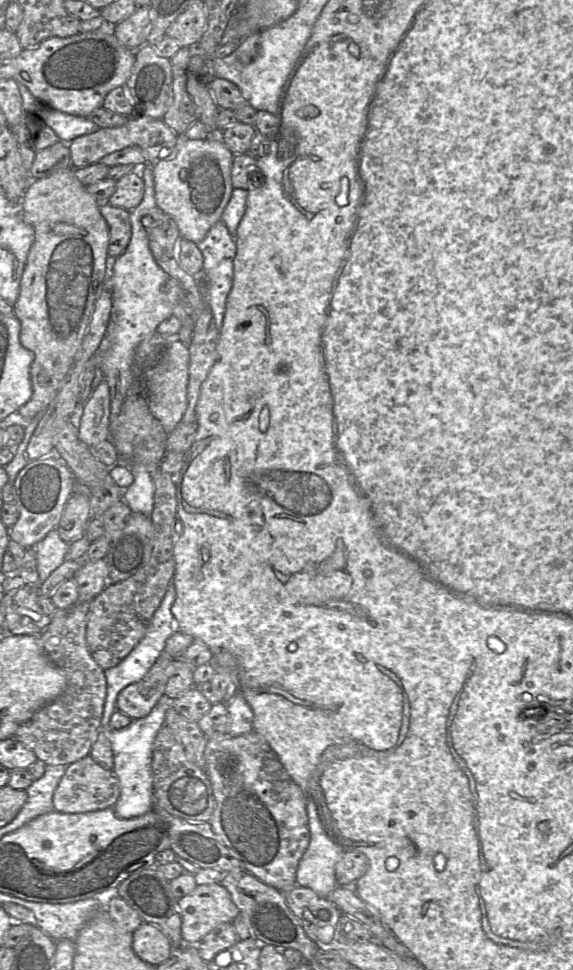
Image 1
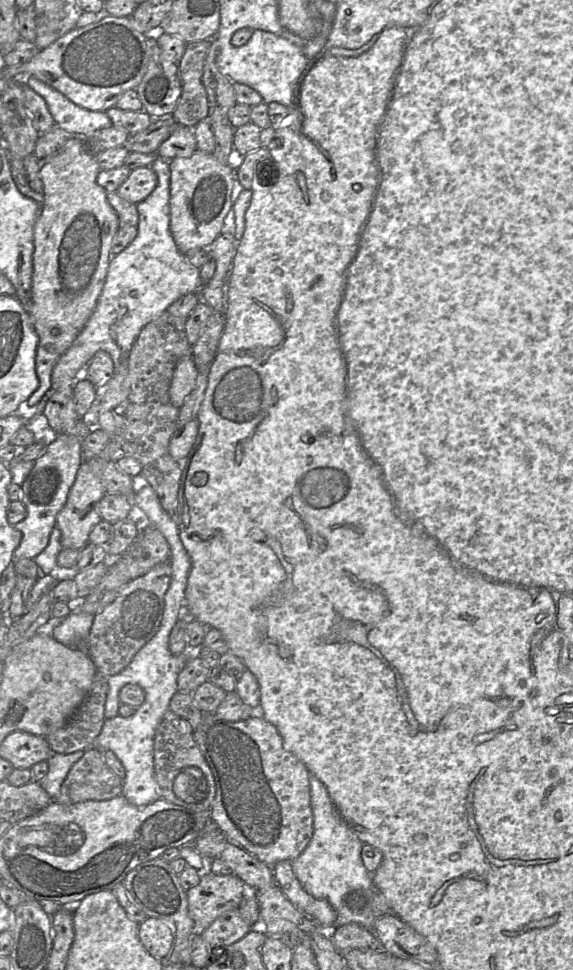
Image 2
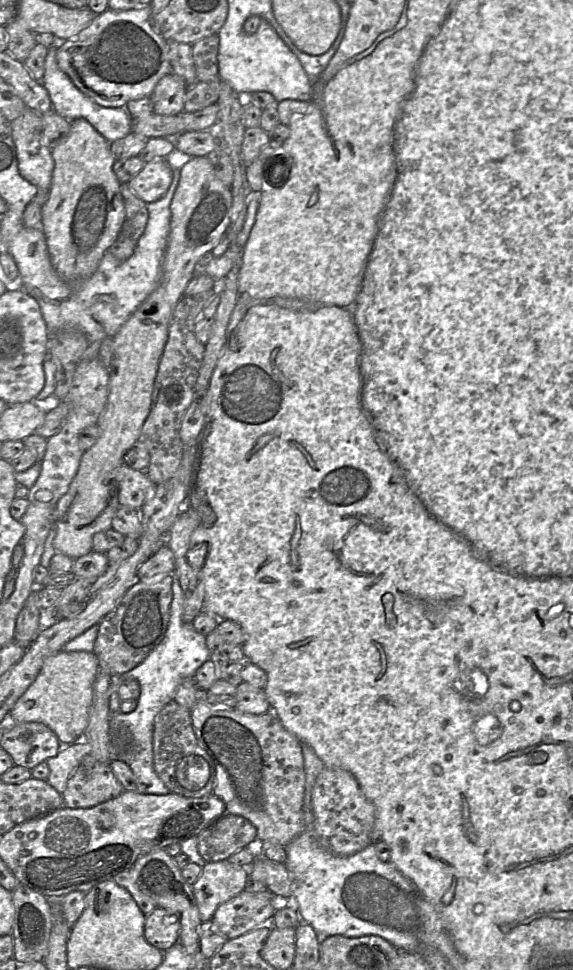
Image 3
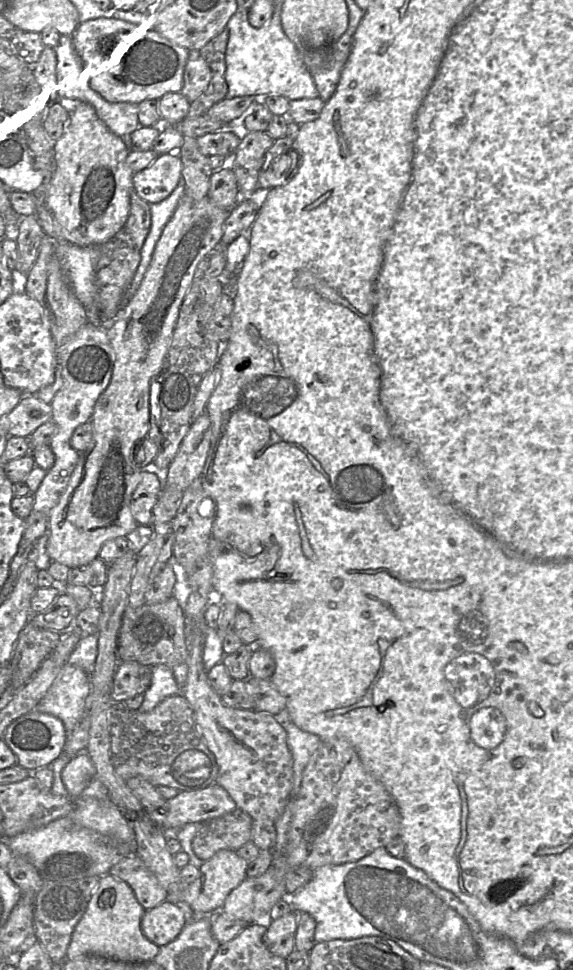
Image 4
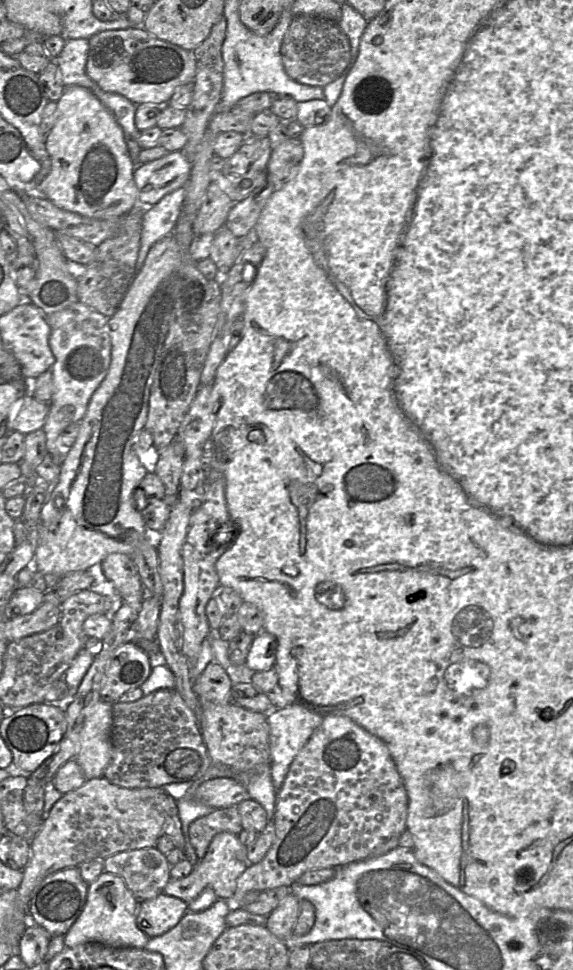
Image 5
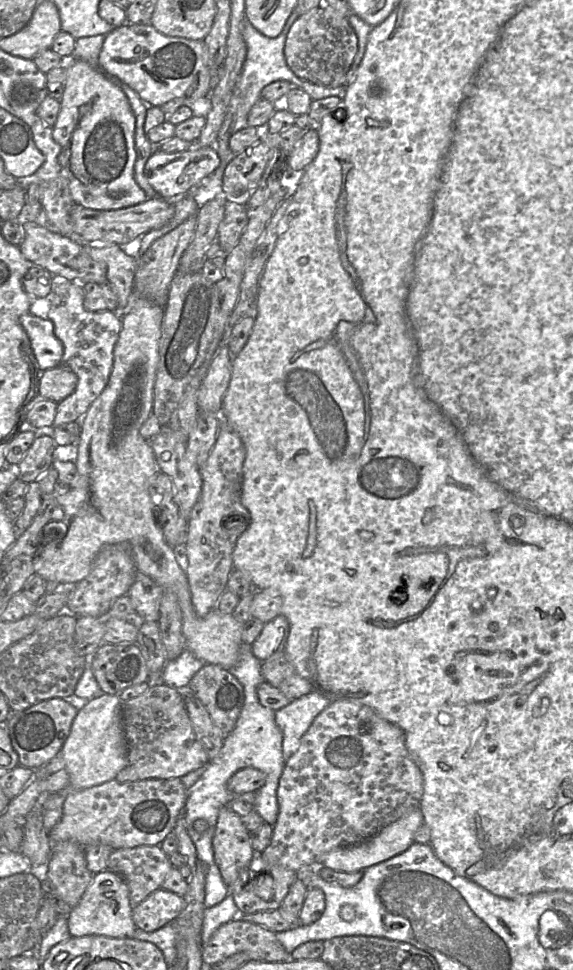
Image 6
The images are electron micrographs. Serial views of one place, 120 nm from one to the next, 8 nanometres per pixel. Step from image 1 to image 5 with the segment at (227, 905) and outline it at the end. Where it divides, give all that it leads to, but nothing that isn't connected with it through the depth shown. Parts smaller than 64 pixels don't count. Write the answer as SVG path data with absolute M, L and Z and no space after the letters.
M220 832L214 836L206 855L198 860L192 872L184 878L170 878L163 892L189 903L204 888L211 887L218 899L231 898L236 890L237 879L251 865L252 863L247 858L247 847L239 841L238 835L230 832Z

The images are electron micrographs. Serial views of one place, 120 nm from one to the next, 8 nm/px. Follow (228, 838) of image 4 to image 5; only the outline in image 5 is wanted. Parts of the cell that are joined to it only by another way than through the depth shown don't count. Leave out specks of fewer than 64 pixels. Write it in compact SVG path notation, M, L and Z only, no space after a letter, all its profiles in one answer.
M237 806L215 809L212 813L190 824L190 844L200 860L206 855L215 835L220 832L230 832L239 835L242 829L241 817Z

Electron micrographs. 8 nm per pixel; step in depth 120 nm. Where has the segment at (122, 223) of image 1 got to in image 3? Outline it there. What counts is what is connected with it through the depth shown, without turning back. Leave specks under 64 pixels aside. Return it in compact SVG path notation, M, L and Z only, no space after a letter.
M127 183L120 185L120 192L125 207L125 219L108 252L116 259L124 261L133 254L136 244L145 230L148 210L146 202L137 197Z

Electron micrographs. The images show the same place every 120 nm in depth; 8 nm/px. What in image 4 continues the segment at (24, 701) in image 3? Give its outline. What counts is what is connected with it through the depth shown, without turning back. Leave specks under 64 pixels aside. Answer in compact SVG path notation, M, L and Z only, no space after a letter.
M67 662L35 710L59 718L65 730L70 733L82 718L85 700L90 691L90 676Z

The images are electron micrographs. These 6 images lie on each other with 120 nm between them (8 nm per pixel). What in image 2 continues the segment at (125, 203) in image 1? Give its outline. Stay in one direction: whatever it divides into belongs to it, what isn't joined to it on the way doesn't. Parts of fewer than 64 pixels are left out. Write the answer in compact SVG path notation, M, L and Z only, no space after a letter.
M150 166L132 170L115 191L122 199L137 204L146 199L157 185L157 175Z

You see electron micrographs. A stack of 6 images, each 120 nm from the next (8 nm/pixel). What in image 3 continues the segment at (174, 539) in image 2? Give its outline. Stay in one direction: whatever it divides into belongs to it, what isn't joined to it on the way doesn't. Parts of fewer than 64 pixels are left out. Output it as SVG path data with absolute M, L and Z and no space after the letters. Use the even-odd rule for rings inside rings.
M174 571L172 579L172 601L170 605L170 619L163 640L138 666L123 674L111 677L109 687L109 709L111 711L110 730L111 738L118 731L126 731L130 736L127 749L118 752L116 759L125 762L131 768L136 782L138 793L141 794L169 794L169 789L158 777L153 767L152 736L154 720L161 709L175 696L178 686L186 678L193 678L197 669L207 660L210 660L210 651L206 645L206 636L197 632L192 623L182 620L184 607L184 592ZM127 679L135 679L140 684L140 696L137 707L129 712L119 710L121 699L118 696L120 684Z

